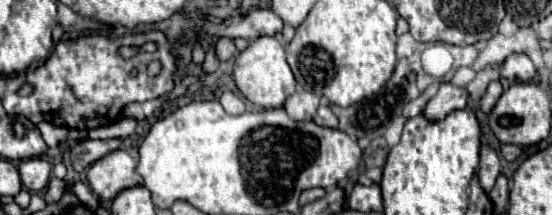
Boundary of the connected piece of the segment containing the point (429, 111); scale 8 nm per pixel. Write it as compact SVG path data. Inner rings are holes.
M442 82L438 94L428 100L428 106L424 108L424 116L430 120L442 120L452 110L466 108L468 100L470 100L470 94L466 88L454 86L452 82Z

